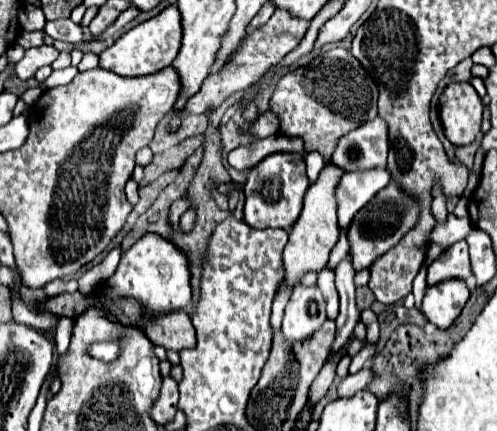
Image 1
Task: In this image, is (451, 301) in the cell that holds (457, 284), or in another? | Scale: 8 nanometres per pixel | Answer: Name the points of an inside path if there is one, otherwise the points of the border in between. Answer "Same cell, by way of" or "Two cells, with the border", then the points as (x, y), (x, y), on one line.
Same cell, by way of (447, 294)

